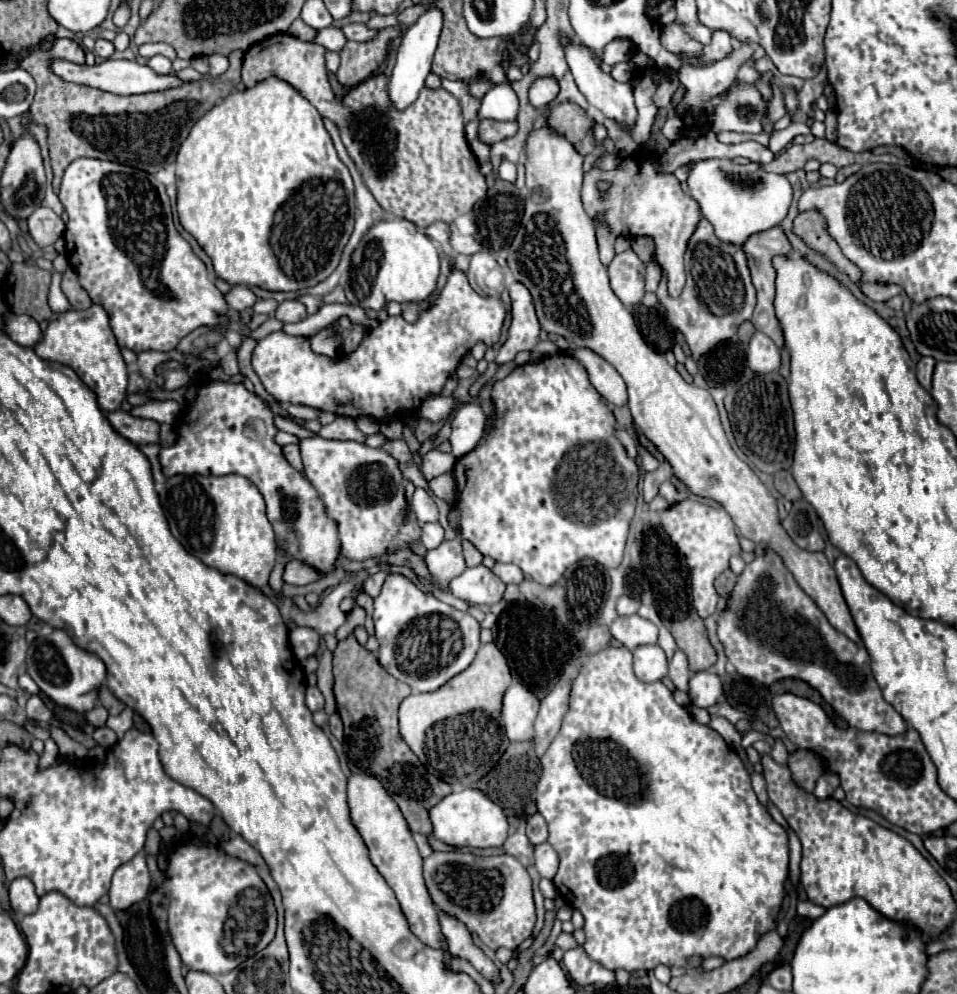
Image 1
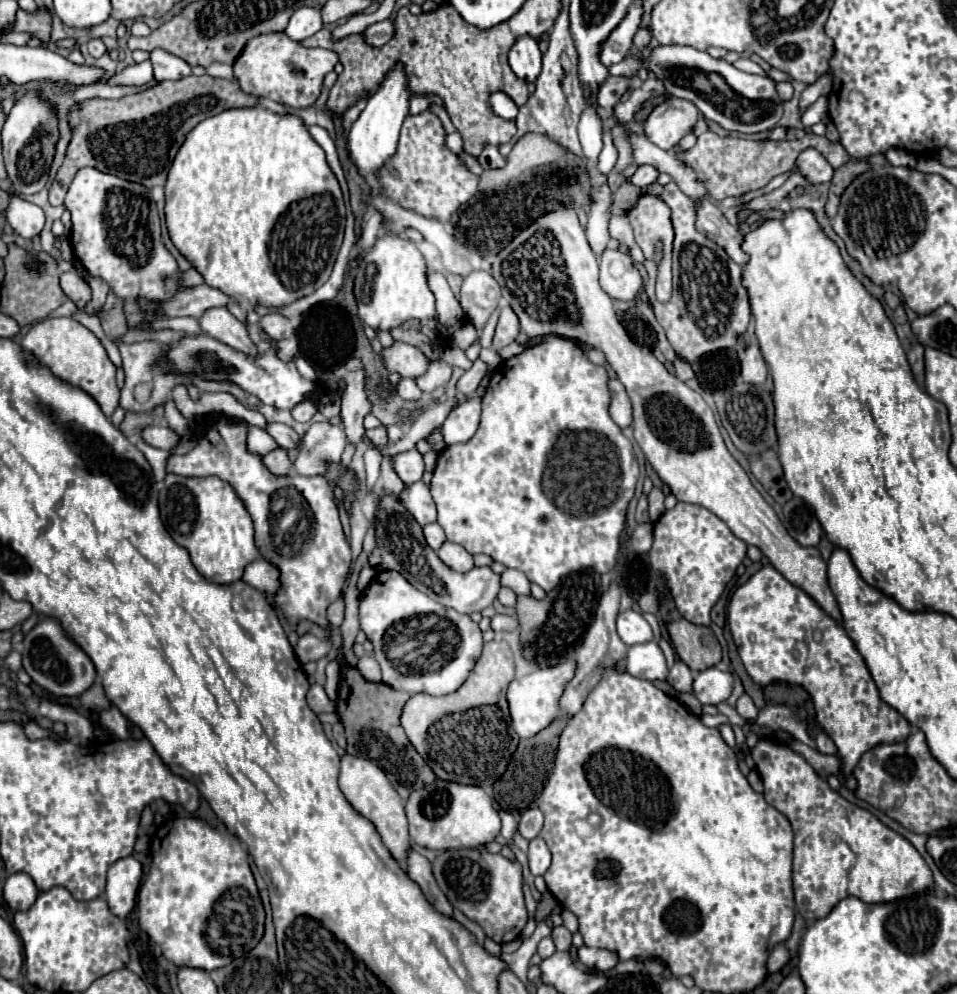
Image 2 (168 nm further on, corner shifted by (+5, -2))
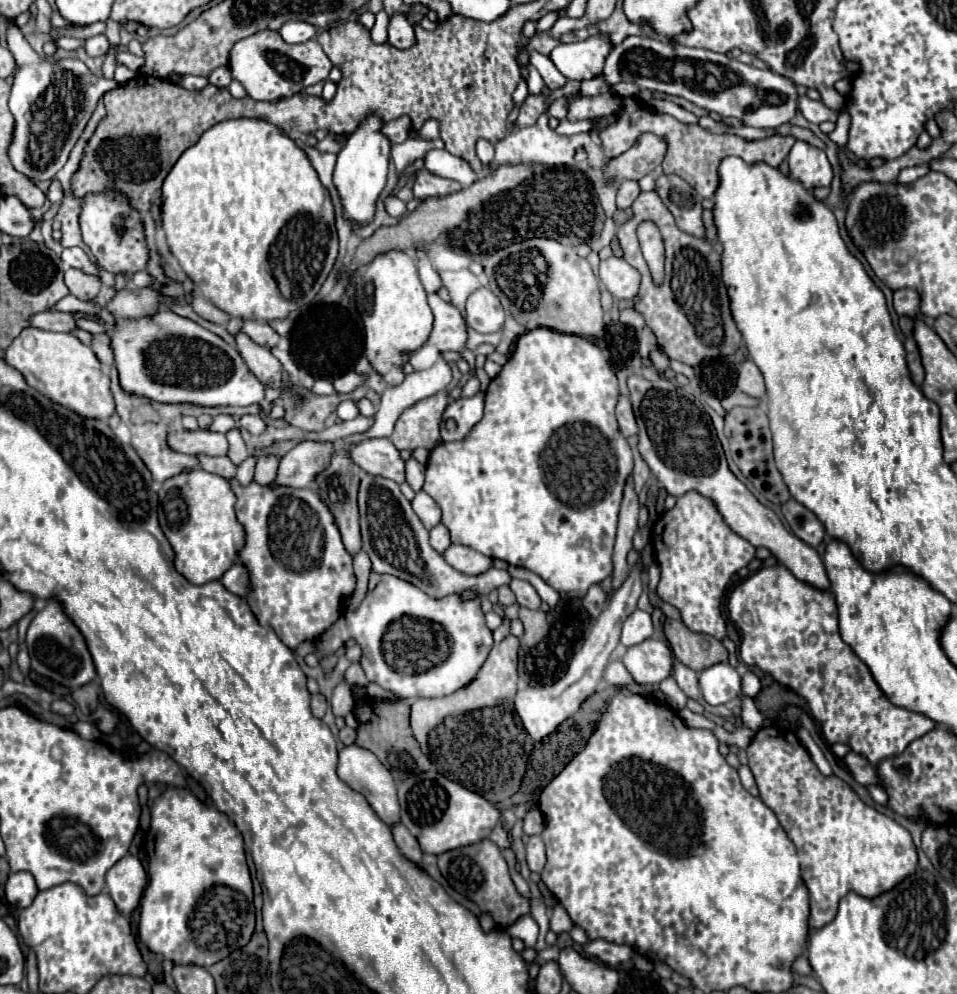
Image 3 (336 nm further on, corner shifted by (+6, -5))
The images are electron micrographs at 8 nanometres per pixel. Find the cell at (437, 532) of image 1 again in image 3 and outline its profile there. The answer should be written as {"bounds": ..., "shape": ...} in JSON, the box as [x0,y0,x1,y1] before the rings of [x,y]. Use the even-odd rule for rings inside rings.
{"bounds":[429,524,451,554],"shape":[[[437,524],[435,528],[429,530],[429,542],[431,542],[431,546],[433,546],[439,554],[445,552],[445,550],[449,548],[449,544],[451,544],[451,540],[449,540],[449,530],[447,530],[443,524]]]}

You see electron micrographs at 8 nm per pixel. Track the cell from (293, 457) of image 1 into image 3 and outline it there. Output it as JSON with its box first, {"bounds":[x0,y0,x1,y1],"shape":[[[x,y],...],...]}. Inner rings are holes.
{"bounds":[255,454,279,486],"shape":[[[269,454],[269,456],[259,456],[257,466],[255,466],[255,482],[267,486],[273,484],[277,478],[277,468],[279,468],[279,458]]]}

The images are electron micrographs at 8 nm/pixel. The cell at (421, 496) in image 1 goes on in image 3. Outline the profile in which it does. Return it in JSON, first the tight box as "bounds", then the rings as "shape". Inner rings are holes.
{"bounds":[411,490,441,530],"shape":[[[419,490],[419,492],[415,494],[411,506],[413,506],[415,514],[421,518],[423,526],[425,526],[427,530],[431,530],[433,526],[439,524],[439,520],[441,520],[441,510],[439,510],[437,502],[435,502],[425,490]]]}

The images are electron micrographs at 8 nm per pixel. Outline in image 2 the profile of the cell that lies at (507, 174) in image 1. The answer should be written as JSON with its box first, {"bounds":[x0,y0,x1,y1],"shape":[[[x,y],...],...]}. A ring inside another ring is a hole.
{"bounds":[478,145,506,169],"shape":[[[486,145],[484,151],[480,153],[478,161],[480,161],[480,165],[484,169],[500,169],[502,165],[506,165],[506,159],[498,153],[498,147],[496,145]]]}

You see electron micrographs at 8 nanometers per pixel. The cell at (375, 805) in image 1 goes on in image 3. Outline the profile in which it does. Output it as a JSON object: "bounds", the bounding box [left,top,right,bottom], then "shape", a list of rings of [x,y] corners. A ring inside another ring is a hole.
{"bounds":[337,746,401,826],"shape":[[[345,746],[339,752],[339,766],[337,766],[337,774],[339,778],[353,788],[355,792],[363,794],[365,800],[369,802],[369,806],[373,808],[373,812],[387,824],[387,826],[395,826],[397,822],[401,822],[399,816],[399,802],[397,802],[397,788],[395,782],[389,774],[389,770],[377,760],[377,756],[373,756],[373,752],[359,748],[359,746]]]}

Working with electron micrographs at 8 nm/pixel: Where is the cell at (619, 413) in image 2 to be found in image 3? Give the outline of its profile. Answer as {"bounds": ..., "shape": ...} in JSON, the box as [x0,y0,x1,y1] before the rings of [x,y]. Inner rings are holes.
{"bounds":[617,396,637,438],"shape":[[[619,396],[619,400],[617,400],[617,422],[619,422],[619,430],[625,438],[637,434],[635,416],[633,416],[631,402],[629,402],[627,396]]]}

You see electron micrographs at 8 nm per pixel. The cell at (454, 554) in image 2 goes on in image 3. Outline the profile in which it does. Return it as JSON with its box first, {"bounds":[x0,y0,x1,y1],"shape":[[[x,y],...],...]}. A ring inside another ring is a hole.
{"bounds":[443,544,491,576],"shape":[[[451,544],[451,546],[443,552],[443,558],[445,558],[457,572],[471,574],[471,576],[483,574],[485,570],[491,568],[491,558],[475,552],[473,548],[459,546],[459,544]]]}

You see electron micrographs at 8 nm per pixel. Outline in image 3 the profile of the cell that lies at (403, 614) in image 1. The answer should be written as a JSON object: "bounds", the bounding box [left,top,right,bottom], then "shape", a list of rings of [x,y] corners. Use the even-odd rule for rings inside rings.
{"bounds":[317,574,493,698],"shape":[[[371,574],[369,592],[359,608],[345,612],[323,632],[317,650],[323,656],[335,652],[347,640],[355,640],[363,648],[361,666],[369,682],[401,698],[447,696],[475,678],[493,646],[479,604],[479,600],[463,602],[457,596],[433,600],[405,580]]]}

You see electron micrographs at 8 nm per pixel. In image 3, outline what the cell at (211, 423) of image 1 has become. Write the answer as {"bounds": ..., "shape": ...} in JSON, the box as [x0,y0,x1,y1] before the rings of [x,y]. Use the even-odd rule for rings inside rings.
{"bounds":[229,478,355,650],"shape":[[[231,478],[229,484],[237,498],[237,518],[247,532],[245,548],[239,552],[239,560],[251,574],[251,592],[245,596],[247,604],[257,620],[271,626],[281,642],[291,650],[295,650],[295,646],[303,640],[317,640],[343,614],[343,598],[355,590],[355,574],[351,566],[353,558],[345,550],[329,506],[321,500],[317,488],[261,486],[255,480],[243,486],[237,478]]]}

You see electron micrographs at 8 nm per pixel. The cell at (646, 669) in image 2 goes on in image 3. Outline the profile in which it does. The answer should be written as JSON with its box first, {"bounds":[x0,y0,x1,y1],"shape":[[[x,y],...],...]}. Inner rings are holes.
{"bounds":[623,638,673,684],"shape":[[[649,638],[629,648],[623,656],[623,664],[635,682],[659,684],[669,676],[673,656],[667,642],[659,638]]]}

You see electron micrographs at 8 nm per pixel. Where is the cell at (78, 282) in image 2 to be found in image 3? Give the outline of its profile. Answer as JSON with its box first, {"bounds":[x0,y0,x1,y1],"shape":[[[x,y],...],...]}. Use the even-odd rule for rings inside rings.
{"bounds":[65,268,101,300],"shape":[[[75,268],[65,272],[65,284],[67,284],[69,292],[73,296],[77,296],[79,300],[93,300],[101,290],[99,278],[83,274],[81,270],[75,270]]]}

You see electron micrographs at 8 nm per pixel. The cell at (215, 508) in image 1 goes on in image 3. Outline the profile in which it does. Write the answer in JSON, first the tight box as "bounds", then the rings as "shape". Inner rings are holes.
{"bounds":[159,470,245,586],"shape":[[[205,470],[181,472],[163,482],[159,490],[159,524],[175,550],[175,570],[195,586],[221,580],[245,546],[245,528],[237,520],[229,482]]]}

